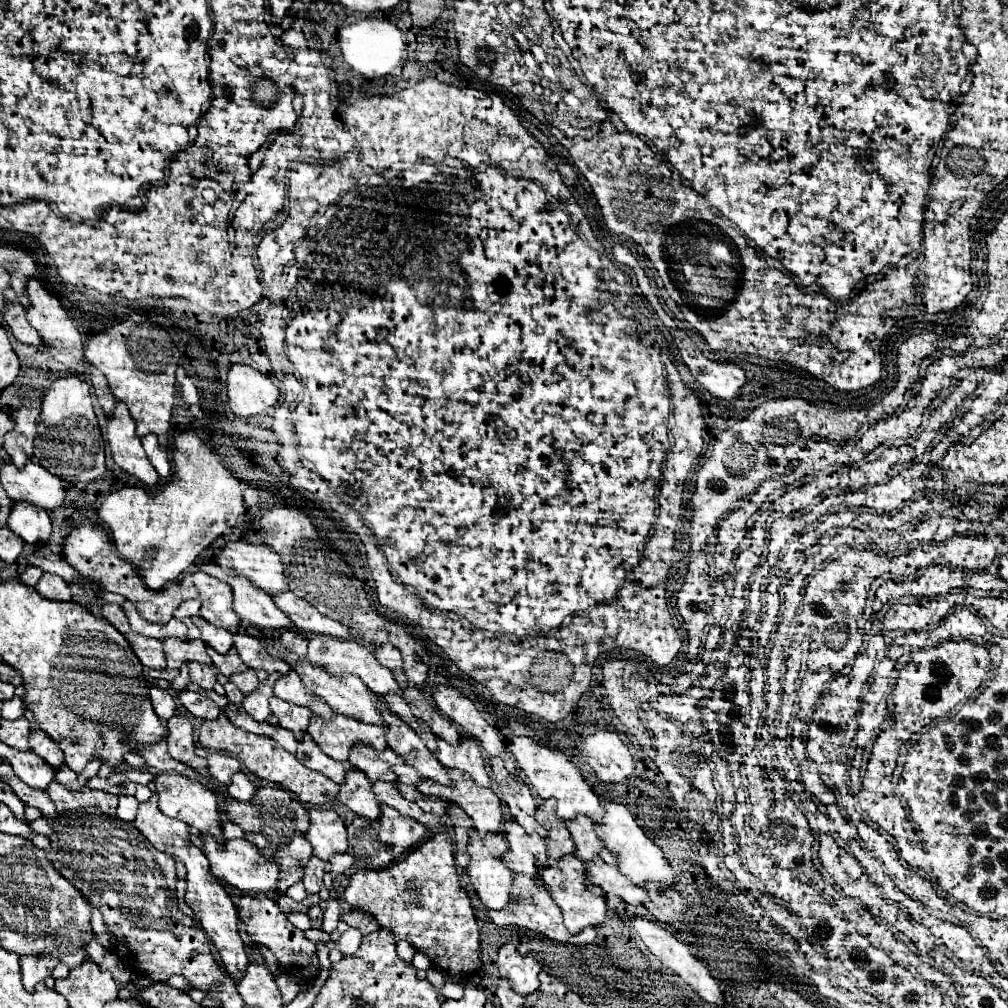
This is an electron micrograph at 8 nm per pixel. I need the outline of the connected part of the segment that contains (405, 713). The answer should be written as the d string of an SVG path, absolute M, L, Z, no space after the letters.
M385 695L385 697L387 697L387 701L389 701L389 707L391 707L403 721L407 721L407 725L411 725L415 731L419 731L419 719L413 717L407 701L405 701L401 695Z

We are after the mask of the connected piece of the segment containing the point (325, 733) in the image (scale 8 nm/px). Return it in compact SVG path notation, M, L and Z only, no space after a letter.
M313 715L307 727L313 741L333 759L347 761L355 745L369 745L375 751L385 751L385 731L377 725L367 725L345 715L333 715L329 723Z

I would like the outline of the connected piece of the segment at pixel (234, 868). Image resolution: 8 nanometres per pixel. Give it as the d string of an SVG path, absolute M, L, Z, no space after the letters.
M201 835L201 839L205 841L205 857L209 859L211 865L211 873L237 887L239 891L245 893L265 893L265 895L279 895L277 883L279 883L279 865L275 865L275 861L271 861L269 857L263 857L259 853L259 849L255 849L255 845L251 845L247 839L231 839L225 843L225 847L217 845L215 839L211 835Z

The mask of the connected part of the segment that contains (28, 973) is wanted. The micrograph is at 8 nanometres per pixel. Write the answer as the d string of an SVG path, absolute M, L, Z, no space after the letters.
M21 957L25 989L31 991L31 989L35 989L35 985L43 983L51 975L55 965L57 965L57 959L53 959L53 957Z

